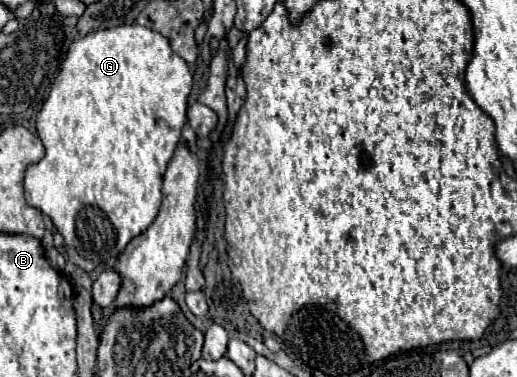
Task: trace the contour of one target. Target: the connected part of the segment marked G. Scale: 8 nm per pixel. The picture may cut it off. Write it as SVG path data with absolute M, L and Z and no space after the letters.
M125 24L125 26L117 26L117 28L97 30L97 32L91 32L91 34L83 36L71 44L71 48L69 48L69 52L61 64L61 72L53 82L49 98L45 100L43 108L37 114L37 134L45 146L45 156L37 164L29 166L27 174L25 174L25 198L27 198L27 202L31 206L39 208L43 214L47 214L53 220L59 234L65 238L65 246L73 246L83 258L87 258L95 264L101 264L101 262L115 260L121 254L121 250L129 244L131 238L139 236L139 232L149 228L149 224L155 220L159 206L161 206L163 174L167 170L169 160L175 154L175 148L179 146L181 128L187 120L185 112L187 112L187 104L189 104L191 86L193 86L193 78L191 78L187 62L171 50L171 44L163 34L149 30L145 26Z

